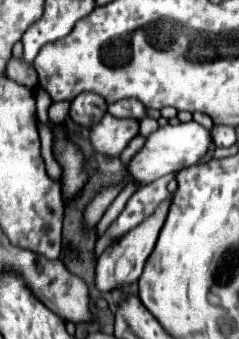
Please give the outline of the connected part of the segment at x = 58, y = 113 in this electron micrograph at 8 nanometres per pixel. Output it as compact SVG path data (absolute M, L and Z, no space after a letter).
M68 100L66 102L58 102L58 104L52 104L50 106L50 112L48 112L50 122L52 124L60 124L68 116L68 110L70 110L70 102Z

